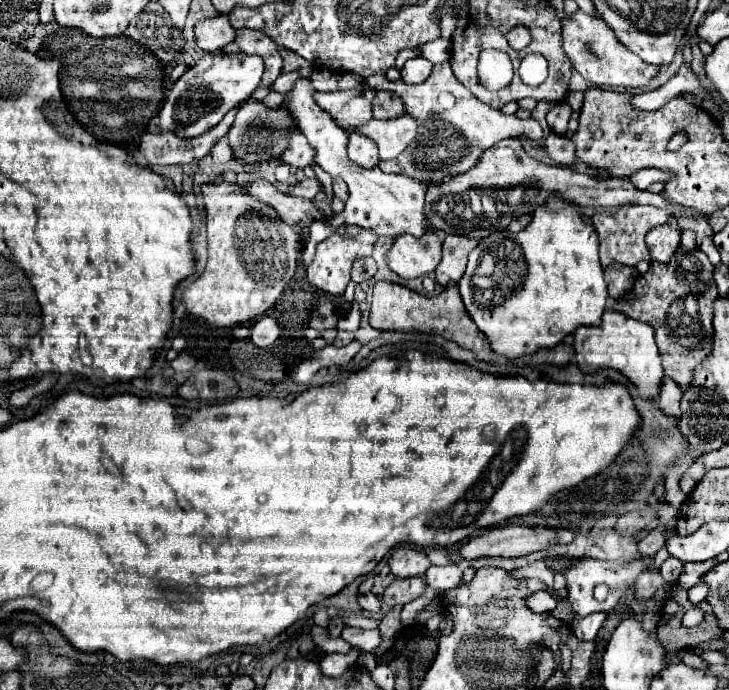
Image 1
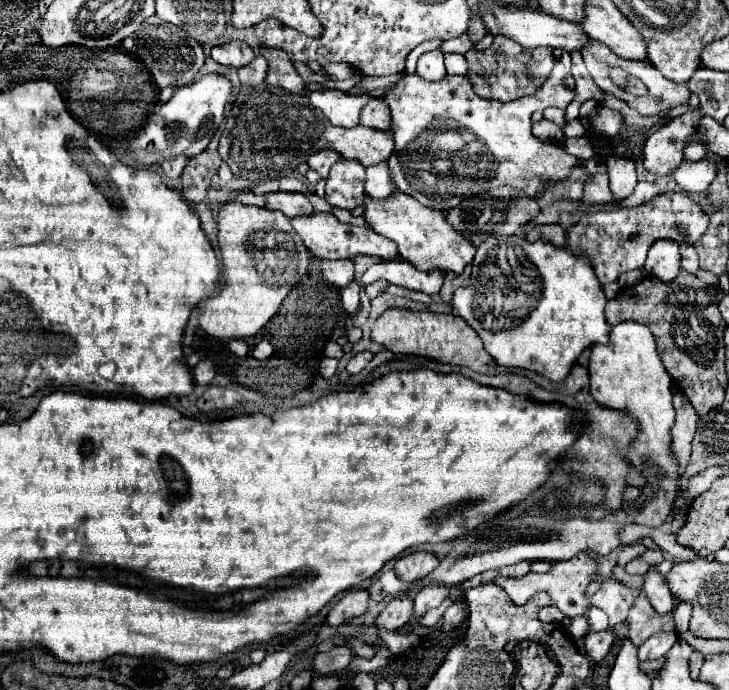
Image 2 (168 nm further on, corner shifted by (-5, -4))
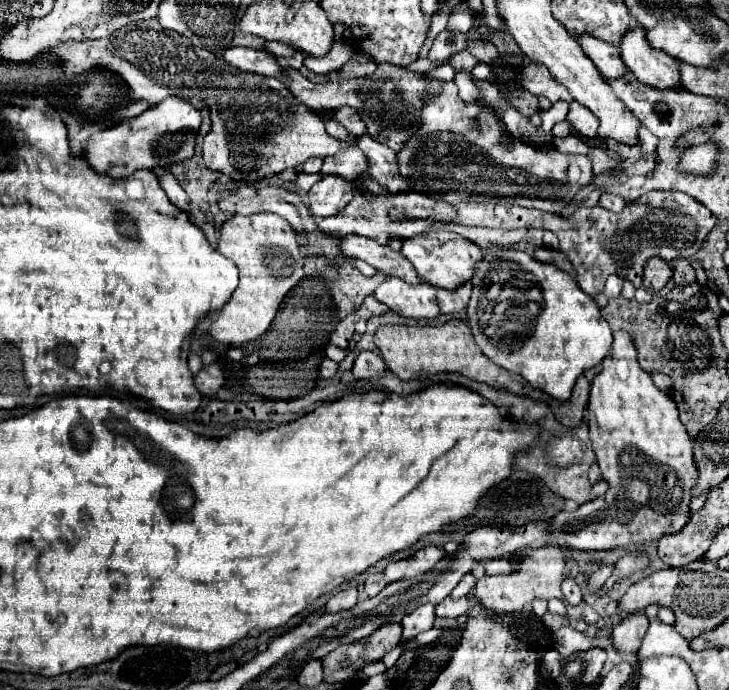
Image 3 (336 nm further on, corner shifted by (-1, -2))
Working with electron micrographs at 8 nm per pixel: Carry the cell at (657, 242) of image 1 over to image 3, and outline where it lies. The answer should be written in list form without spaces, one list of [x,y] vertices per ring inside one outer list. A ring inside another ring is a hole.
[[[653,258],[653,260],[649,260],[649,264],[645,266],[643,286],[645,286],[647,290],[657,292],[657,290],[661,290],[663,286],[667,286],[667,282],[671,280],[671,276],[673,276],[673,270],[671,270],[669,262]]]

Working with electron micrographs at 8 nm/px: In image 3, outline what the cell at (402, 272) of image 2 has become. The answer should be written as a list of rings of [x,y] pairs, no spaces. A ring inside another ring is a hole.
[[[385,278],[383,284],[375,290],[375,300],[387,304],[393,312],[403,318],[437,318],[441,316],[439,306],[435,302],[437,288],[431,284],[405,284],[397,278]]]

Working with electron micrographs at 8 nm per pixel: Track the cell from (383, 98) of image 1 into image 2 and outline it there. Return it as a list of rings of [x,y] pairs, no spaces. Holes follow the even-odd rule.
[[[371,98],[365,110],[361,110],[361,124],[375,130],[391,128],[391,110],[383,98]]]

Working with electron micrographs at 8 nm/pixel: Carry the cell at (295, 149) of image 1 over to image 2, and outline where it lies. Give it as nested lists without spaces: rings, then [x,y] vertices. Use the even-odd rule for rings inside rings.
[[[321,150],[309,156],[309,168],[313,168],[323,180],[329,176],[331,166],[341,160],[341,154],[337,154],[335,150]]]

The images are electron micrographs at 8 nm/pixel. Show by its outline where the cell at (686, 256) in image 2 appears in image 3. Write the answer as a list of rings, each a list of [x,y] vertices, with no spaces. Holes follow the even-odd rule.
[[[679,258],[673,262],[673,282],[677,286],[687,286],[687,284],[695,282],[695,270],[689,264],[689,260]]]

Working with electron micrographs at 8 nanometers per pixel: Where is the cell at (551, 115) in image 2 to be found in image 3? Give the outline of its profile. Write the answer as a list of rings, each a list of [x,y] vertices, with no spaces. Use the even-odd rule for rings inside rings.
[[[571,102],[569,106],[569,114],[567,114],[567,120],[571,122],[571,126],[585,138],[597,138],[597,118],[593,116],[593,112],[589,112],[585,106],[577,104],[577,102]]]

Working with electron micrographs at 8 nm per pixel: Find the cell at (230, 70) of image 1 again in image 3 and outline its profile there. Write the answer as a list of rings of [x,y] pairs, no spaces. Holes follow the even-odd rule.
[[[167,98],[143,114],[123,120],[107,130],[95,132],[85,142],[85,160],[89,166],[111,178],[127,178],[135,170],[167,168],[173,162],[183,162],[193,156],[195,138],[201,126],[201,114],[183,98]]]

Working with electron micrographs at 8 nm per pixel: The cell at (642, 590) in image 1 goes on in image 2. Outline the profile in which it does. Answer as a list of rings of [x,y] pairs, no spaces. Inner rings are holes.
[[[639,594],[635,598],[635,602],[629,610],[627,622],[629,622],[629,640],[635,646],[641,646],[653,634],[675,630],[673,616],[669,612],[659,614],[657,610],[653,610],[653,606],[645,594]]]

